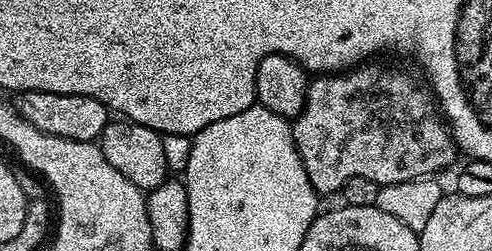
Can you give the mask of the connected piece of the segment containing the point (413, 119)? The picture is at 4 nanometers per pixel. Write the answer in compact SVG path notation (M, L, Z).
M362 63L348 71L314 76L303 111L292 122L299 159L303 159L307 179L311 179L311 187L315 187L318 195L340 194L348 180L356 176L371 179L379 186L431 177L459 157L457 142L443 120L432 88L416 72L373 64L377 63Z

